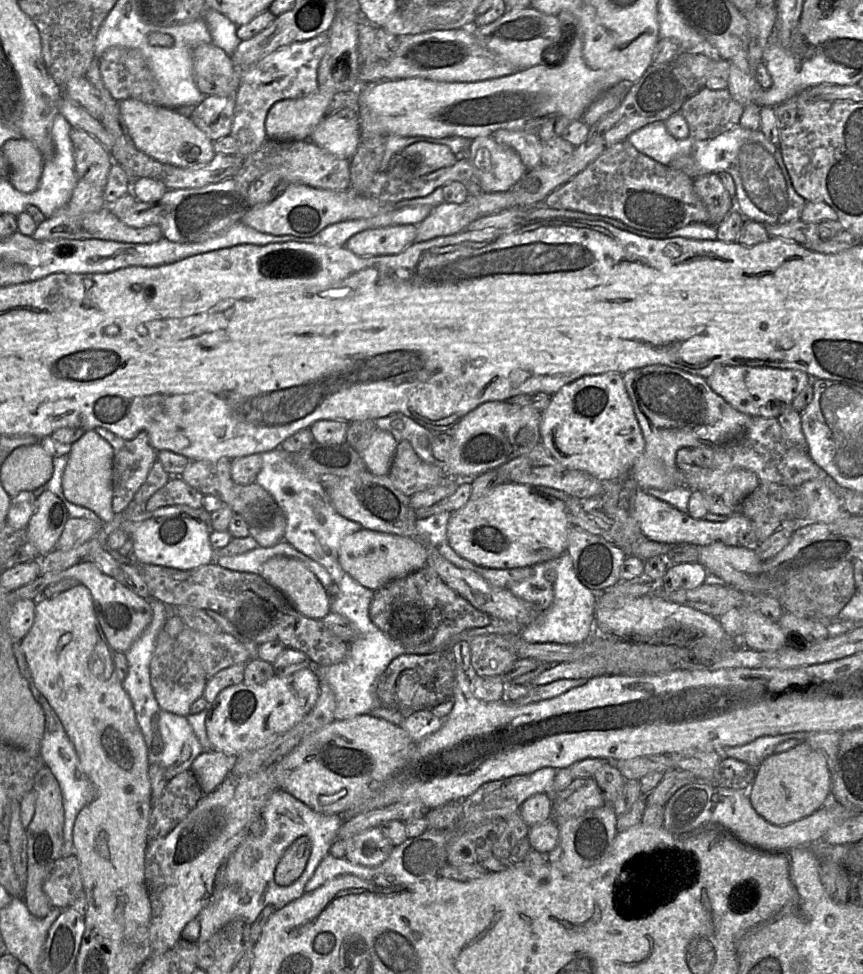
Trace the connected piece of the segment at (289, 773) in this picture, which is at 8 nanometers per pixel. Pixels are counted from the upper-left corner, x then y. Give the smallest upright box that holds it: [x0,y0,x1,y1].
[276,715,414,815]

